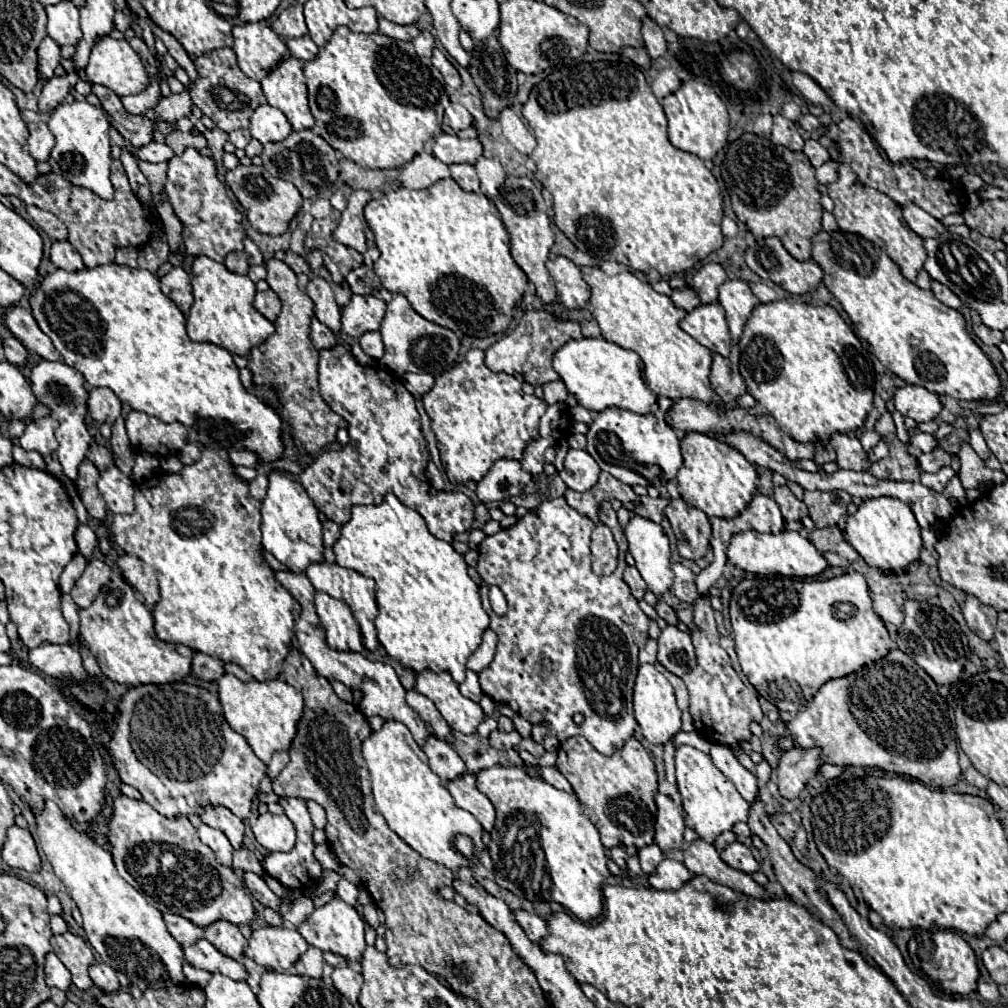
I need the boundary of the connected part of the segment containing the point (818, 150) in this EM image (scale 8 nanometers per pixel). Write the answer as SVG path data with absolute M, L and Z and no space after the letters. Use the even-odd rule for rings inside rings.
M806 140L804 154L808 156L808 160L810 160L810 164L812 164L814 168L820 168L824 162L830 160L828 150L826 150L818 140Z

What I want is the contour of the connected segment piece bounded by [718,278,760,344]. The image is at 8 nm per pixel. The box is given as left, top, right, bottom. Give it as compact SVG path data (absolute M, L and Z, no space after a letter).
M726 280L720 286L720 296L718 296L720 306L726 312L728 318L728 328L732 336L732 344L738 344L744 324L750 318L754 306L758 306L758 298L750 292L750 286L742 280Z

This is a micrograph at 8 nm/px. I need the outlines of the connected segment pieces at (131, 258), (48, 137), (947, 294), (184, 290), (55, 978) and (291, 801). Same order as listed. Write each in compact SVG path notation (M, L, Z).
M118 248L118 250L116 250L114 264L136 268L136 266L138 266L138 264L136 264L136 258L138 258L138 250L136 250L136 248Z
M32 122L28 124L30 138L28 138L28 150L38 162L46 162L50 156L50 150L54 148L54 136L48 130L46 122Z
M932 280L930 282L930 290L932 290L932 294L944 304L944 306L948 306L948 308L954 308L954 310L958 310L960 306L962 306L962 302L960 302L960 298L954 294L954 292L950 292L944 284L940 284L940 282L936 282L936 280Z
M178 266L172 268L166 276L160 278L162 280L162 292L184 312L184 316L188 314L194 298L192 298L192 286L190 286L190 276Z
M54 952L46 956L46 984L60 988L60 990L68 990L68 986L72 984L68 968L58 960Z
M280 798L280 804L282 804L282 808L286 810L286 816L294 822L294 826L296 826L296 846L290 850L290 852L286 852L286 854L270 854L270 856L266 856L264 858L264 870L272 876L272 878L276 878L278 882L282 882L288 890L298 890L298 892L306 892L306 890L312 890L316 884L318 884L318 880L320 880L320 876L322 876L322 866L320 866L320 862L314 858L314 848L316 848L316 844L314 844L314 840L312 840L312 832L314 832L314 824L312 824L312 820L310 820L310 814L308 814L308 810L306 810L306 806L304 806L304 800L298 800L298 798Z

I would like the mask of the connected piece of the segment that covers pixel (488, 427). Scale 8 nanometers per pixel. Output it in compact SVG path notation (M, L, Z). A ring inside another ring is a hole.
M471 349L462 362L458 362L452 370L448 370L436 378L434 388L428 394L424 394L424 398L422 398L424 410L430 416L430 424L436 434L436 440L438 440L438 450L440 450L444 472L448 476L448 480L454 484L466 482L466 480L478 482L492 468L492 464L500 458L520 460L528 440L536 438L538 422L540 422L542 414L546 412L544 400L524 394L522 384L514 376L508 376L504 372L496 374L496 372L488 370L484 358L485 352L480 349Z

